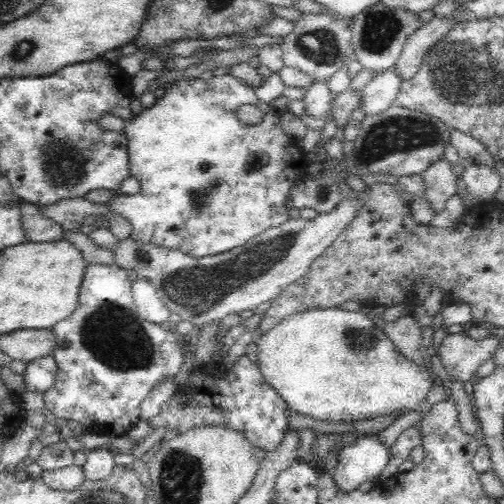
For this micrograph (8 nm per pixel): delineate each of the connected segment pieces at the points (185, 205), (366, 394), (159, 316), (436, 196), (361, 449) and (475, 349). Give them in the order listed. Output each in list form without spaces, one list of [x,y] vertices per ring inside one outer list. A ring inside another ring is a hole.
[[[214,75],[211,79],[204,81],[199,77],[195,79],[182,79],[172,82],[166,89],[164,96],[156,98],[155,103],[150,108],[144,108],[142,112],[130,120],[124,122],[120,117],[106,113],[99,118],[99,127],[126,133],[128,139],[128,163],[130,163],[130,174],[136,176],[140,183],[140,191],[136,194],[116,194],[112,200],[106,202],[106,207],[114,214],[122,216],[132,225],[132,239],[146,243],[154,243],[166,249],[174,249],[182,251],[182,253],[192,256],[196,259],[201,259],[205,256],[214,256],[221,252],[226,252],[242,246],[254,236],[260,235],[268,228],[284,224],[288,220],[289,208],[286,207],[286,198],[290,194],[290,189],[297,184],[305,175],[309,162],[305,161],[306,148],[301,142],[294,139],[292,136],[284,133],[282,126],[279,123],[279,115],[276,114],[269,104],[260,101],[255,95],[255,88],[246,86],[242,80],[232,75]],[[244,104],[253,104],[256,108],[260,108],[263,112],[263,121],[257,124],[241,123],[236,115],[236,108],[244,106]]]
[[[336,307],[326,309],[311,309],[306,312],[298,312],[291,316],[285,317],[282,321],[274,326],[269,332],[266,332],[256,339],[253,346],[254,358],[257,359],[256,366],[266,379],[266,382],[282,397],[288,408],[298,414],[309,416],[314,420],[324,422],[353,423],[363,419],[375,419],[393,415],[394,412],[403,411],[403,414],[416,411],[426,401],[426,394],[430,388],[438,381],[428,367],[420,367],[411,360],[406,359],[389,340],[384,330],[378,328],[372,321],[370,315],[363,314],[361,311],[342,310]]]
[[[143,279],[134,280],[131,282],[131,292],[141,319],[159,325],[168,325],[172,313],[158,297],[157,289],[152,284]]]
[[[442,156],[440,161],[432,162],[421,174],[424,186],[426,186],[421,198],[429,202],[434,214],[442,212],[448,198],[456,194],[457,177],[452,172],[451,166]]]
[[[360,435],[352,444],[340,450],[333,479],[338,489],[352,492],[360,484],[380,476],[388,464],[388,458],[390,448],[378,439],[378,435]]]
[[[466,332],[448,334],[439,349],[442,366],[454,380],[470,380],[485,360],[492,359],[500,346],[501,332],[484,340],[472,340]]]

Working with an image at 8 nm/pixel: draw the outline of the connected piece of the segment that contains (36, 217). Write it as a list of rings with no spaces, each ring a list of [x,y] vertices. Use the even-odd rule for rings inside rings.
[[[18,201],[20,216],[22,217],[22,229],[26,234],[26,241],[32,242],[56,242],[63,239],[60,224],[46,218],[42,211],[28,202]]]

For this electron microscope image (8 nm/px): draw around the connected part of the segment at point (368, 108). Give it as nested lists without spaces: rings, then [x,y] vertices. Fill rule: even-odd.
[[[395,68],[375,74],[370,82],[360,91],[360,109],[365,115],[384,112],[390,105],[395,104],[395,98],[401,87],[402,78]]]

